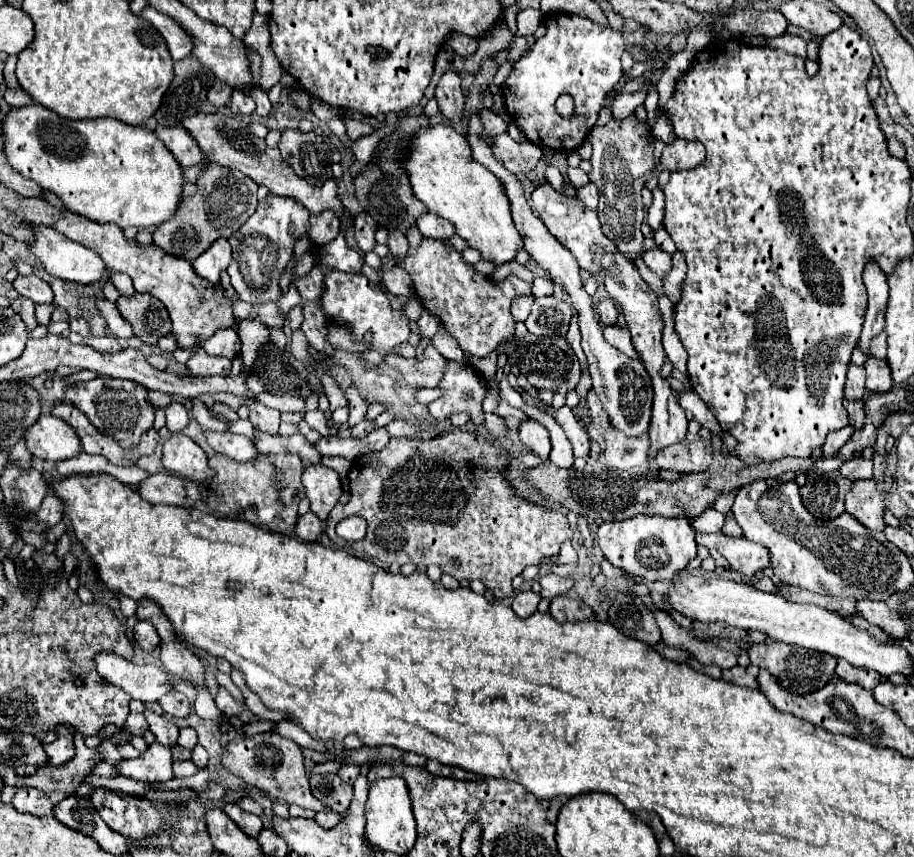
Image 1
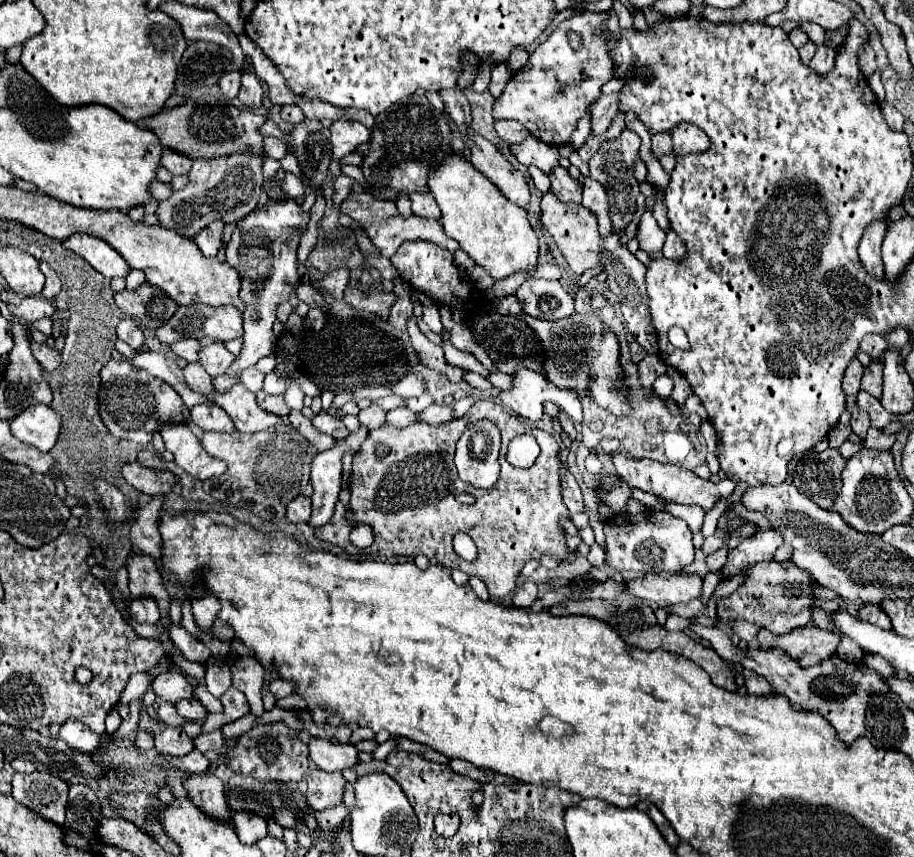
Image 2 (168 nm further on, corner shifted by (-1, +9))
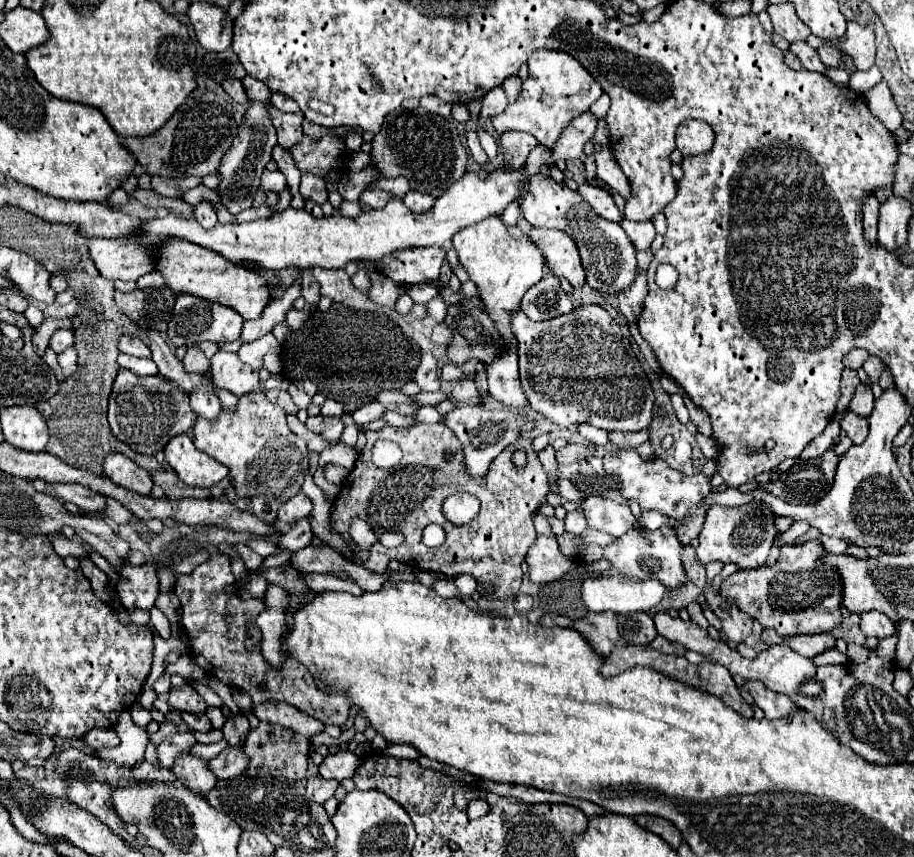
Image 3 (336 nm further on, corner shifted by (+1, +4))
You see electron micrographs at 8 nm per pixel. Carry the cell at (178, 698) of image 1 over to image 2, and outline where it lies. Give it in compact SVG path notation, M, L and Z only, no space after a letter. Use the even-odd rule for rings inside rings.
M191 700L191 702L177 702L177 712L189 720L189 722L195 722L195 720L203 720L207 716L207 710L201 702L197 700Z

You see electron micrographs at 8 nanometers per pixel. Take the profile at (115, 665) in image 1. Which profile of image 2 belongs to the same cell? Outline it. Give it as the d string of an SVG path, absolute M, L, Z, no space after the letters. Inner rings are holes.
M161 672L155 680L153 680L153 690L159 698L167 700L167 702L179 702L179 700L191 700L193 688L191 684L185 680L185 676L181 672Z

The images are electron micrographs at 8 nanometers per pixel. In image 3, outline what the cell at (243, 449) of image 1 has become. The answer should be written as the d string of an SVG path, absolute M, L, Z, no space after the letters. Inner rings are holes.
M203 385L203 387L195 387L191 393L189 393L189 399L191 399L191 409L195 411L195 415L203 417L203 419L217 419L219 411L221 411L221 403L219 399L215 397L213 389Z

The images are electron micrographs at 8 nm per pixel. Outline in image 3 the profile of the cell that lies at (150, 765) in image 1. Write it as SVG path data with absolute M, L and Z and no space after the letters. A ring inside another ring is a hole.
M227 747L207 765L209 765L209 771L213 771L217 779L233 779L247 769L247 757L239 747Z

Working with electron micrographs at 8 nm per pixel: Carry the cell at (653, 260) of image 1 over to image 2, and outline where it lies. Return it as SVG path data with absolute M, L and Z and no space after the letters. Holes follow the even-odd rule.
M649 210L643 212L641 222L637 226L637 236L635 238L639 240L639 248L645 250L647 254L661 252L661 248L665 244L665 232L657 226L657 222L655 222L655 218Z

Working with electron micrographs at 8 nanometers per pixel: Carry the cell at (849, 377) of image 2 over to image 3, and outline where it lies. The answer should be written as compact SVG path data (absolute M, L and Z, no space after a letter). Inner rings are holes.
M843 369L843 377L841 377L841 399L839 399L839 403L837 403L837 411L843 411L843 409L849 405L849 401L853 399L855 389L857 389L859 383L861 383L861 381L859 381L859 377L857 377L857 371L853 371L853 369Z

